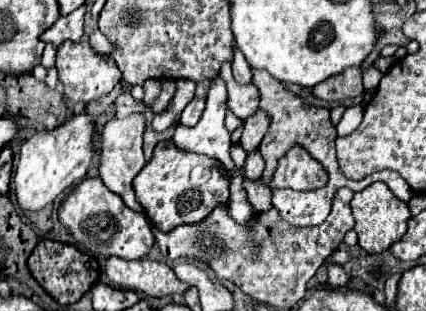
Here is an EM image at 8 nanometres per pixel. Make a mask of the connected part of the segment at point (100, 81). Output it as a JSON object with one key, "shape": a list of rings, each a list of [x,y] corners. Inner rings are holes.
{"shape":[[[88,41],[62,43],[58,47],[58,53],[56,53],[56,69],[58,69],[62,89],[64,89],[64,97],[68,101],[74,101],[74,103],[78,103],[78,101],[90,103],[98,97],[104,97],[106,93],[110,93],[114,89],[114,85],[122,77],[118,67],[114,67],[114,61],[110,57],[94,53],[94,49],[90,47]]]}

